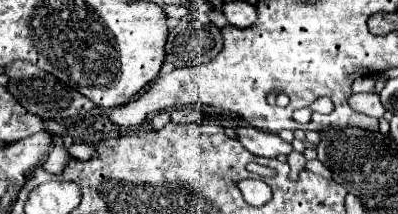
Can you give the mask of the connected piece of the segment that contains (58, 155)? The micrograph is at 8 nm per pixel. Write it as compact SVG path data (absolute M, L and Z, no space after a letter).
M50 132L50 136L54 138L54 148L52 148L52 152L48 154L44 166L46 166L46 170L50 170L52 174L58 176L58 174L62 174L62 166L66 166L66 158L70 158L70 154L66 152L64 142L62 142L62 138L60 138L58 134L52 134L52 132Z

